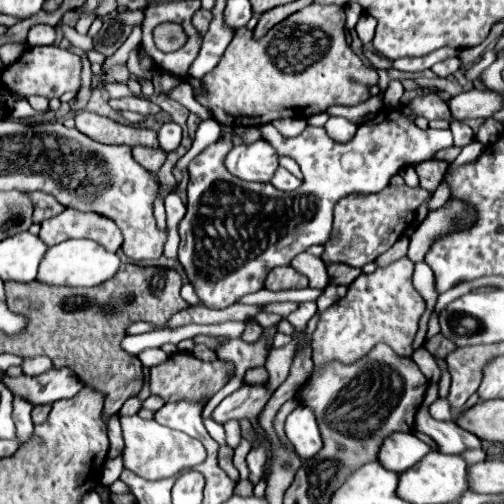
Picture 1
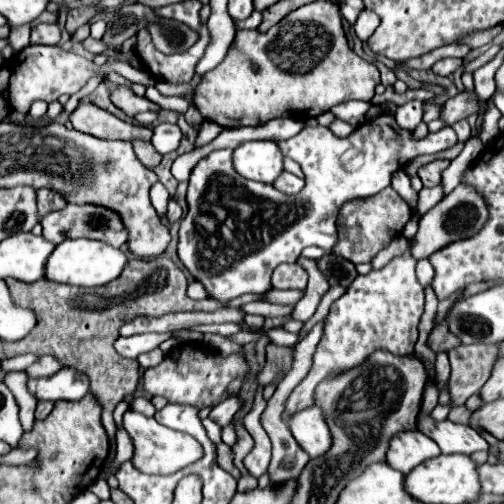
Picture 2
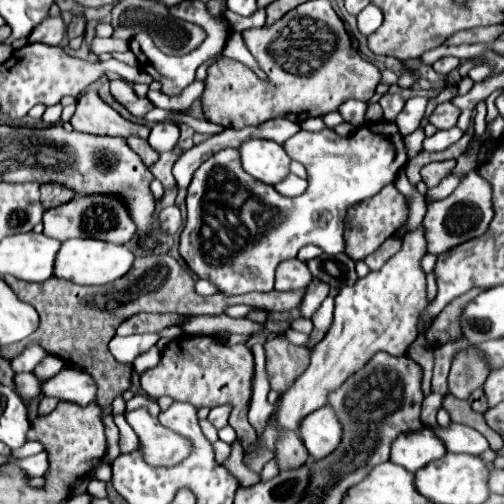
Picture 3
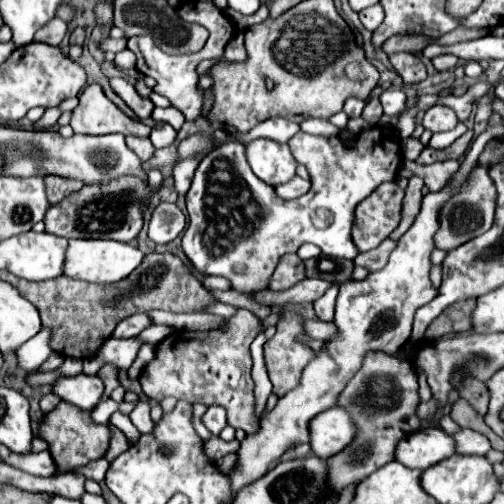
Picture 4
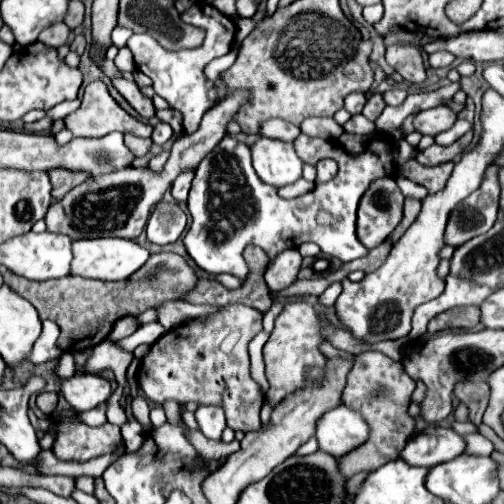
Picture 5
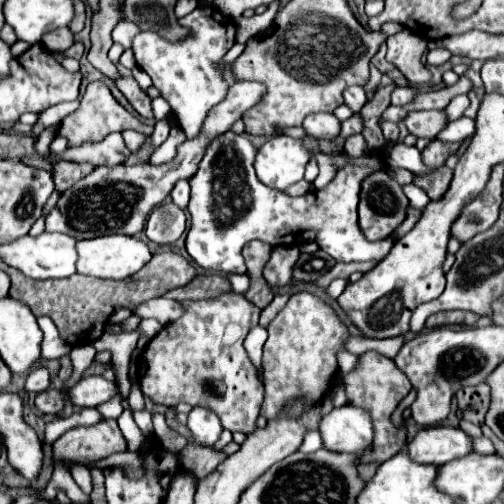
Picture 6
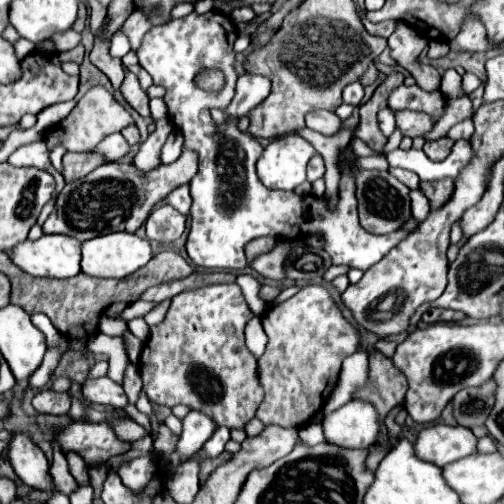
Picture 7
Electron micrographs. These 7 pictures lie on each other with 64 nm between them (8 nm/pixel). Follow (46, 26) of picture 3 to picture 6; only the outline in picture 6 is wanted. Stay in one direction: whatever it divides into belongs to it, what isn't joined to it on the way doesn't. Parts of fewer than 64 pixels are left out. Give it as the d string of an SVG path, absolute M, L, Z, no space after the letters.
M58 28L56 32L48 32L48 36L44 36L42 44L50 52L64 52L74 44L74 34L70 32L70 28Z

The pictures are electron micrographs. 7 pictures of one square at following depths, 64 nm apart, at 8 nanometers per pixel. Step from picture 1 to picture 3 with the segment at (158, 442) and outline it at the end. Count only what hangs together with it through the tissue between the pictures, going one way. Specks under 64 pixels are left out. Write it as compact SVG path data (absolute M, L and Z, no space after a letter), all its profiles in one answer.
M138 408L134 412L126 412L128 424L140 438L144 458L152 466L172 466L184 460L190 452L188 440L176 436L174 432L164 430L156 418L148 414L146 408Z

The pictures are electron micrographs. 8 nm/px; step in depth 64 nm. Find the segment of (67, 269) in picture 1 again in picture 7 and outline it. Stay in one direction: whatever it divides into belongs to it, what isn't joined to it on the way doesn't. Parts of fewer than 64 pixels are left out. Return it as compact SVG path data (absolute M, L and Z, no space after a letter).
M112 232L82 244L82 270L96 278L124 278L150 258L152 246L138 234Z

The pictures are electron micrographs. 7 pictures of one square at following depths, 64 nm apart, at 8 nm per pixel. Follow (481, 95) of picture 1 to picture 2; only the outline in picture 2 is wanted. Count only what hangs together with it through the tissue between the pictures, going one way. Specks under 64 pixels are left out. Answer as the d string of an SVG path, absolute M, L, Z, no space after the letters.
M460 92L458 96L446 100L446 104L442 104L442 112L440 112L440 120L446 126L452 126L454 122L468 118L470 114L478 112L478 98L474 94L474 102L470 100L470 92Z

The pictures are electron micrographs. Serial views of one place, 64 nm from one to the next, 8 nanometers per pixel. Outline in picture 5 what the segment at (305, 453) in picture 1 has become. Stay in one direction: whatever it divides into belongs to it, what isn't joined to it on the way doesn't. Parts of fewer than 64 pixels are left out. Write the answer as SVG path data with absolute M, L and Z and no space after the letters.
M340 404L332 412L326 412L316 424L316 438L320 450L340 458L362 446L368 440L368 424L360 412Z

